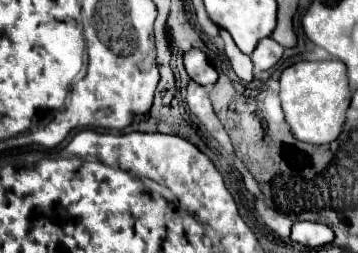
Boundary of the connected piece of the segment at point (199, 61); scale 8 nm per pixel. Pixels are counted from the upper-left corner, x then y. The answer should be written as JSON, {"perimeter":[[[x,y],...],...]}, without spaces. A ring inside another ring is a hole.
{"perimeter":[[[191,48],[189,52],[183,54],[183,62],[185,62],[185,70],[191,76],[191,80],[195,80],[201,86],[211,86],[217,82],[217,70],[207,62],[207,56],[203,50],[199,48]]]}

